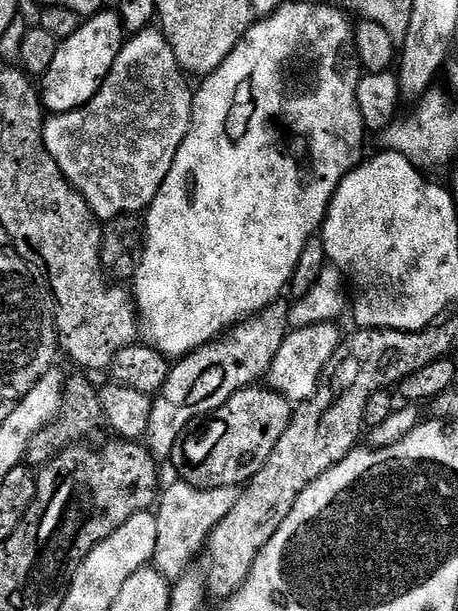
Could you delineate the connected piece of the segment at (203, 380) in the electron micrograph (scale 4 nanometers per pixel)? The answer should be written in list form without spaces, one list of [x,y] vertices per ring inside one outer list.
[[[277,302],[265,314],[249,321],[242,332],[235,331],[230,340],[219,339],[171,365],[166,386],[162,386],[152,401],[146,437],[146,445],[158,459],[166,459],[175,448],[177,451],[178,441],[191,420],[211,417],[236,392],[251,388],[267,377],[286,335],[288,310],[287,303]]]

